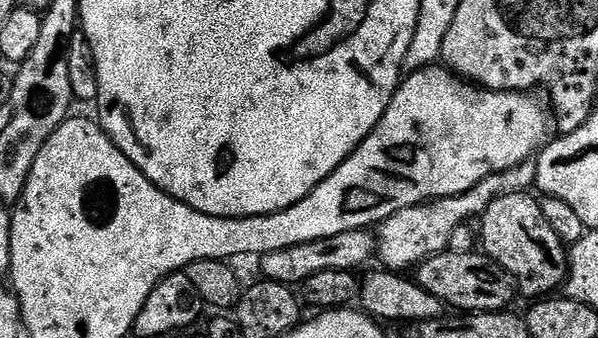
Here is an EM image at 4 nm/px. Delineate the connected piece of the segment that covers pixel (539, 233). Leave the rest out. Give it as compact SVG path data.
M526 192L511 193L510 195L499 195L497 199L487 205L487 209L479 216L481 223L481 235L479 231L479 243L483 246L484 254L504 269L515 284L516 290L525 295L537 295L533 297L545 297L567 279L567 247L561 238L551 229L551 221L543 217L543 209L540 202Z

